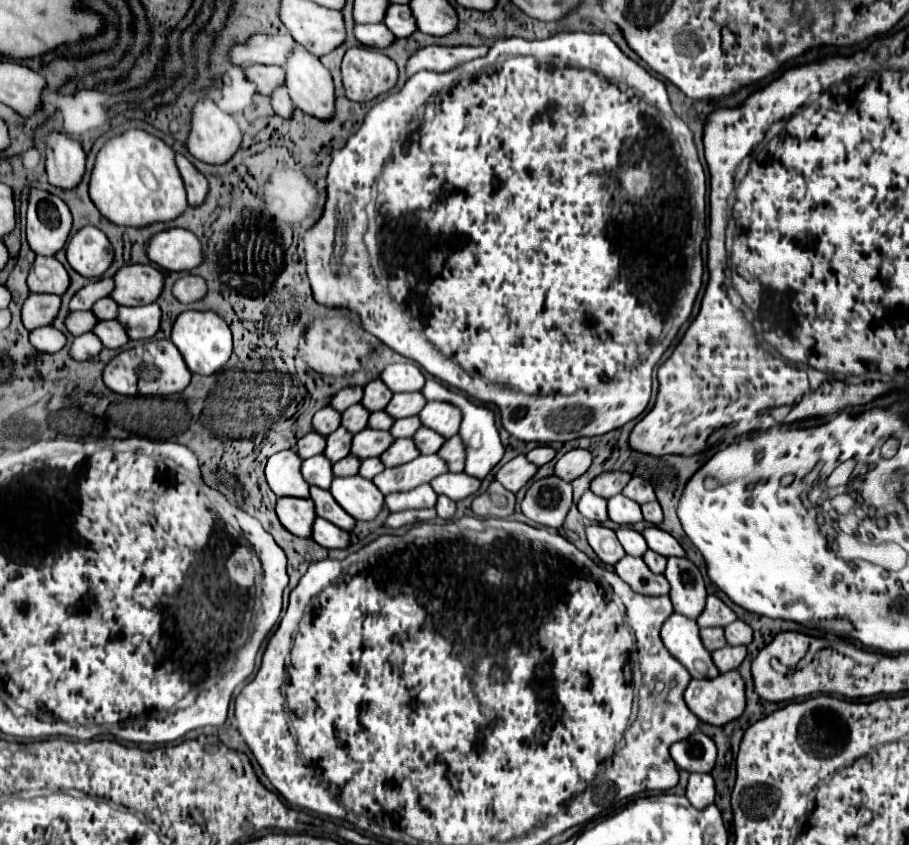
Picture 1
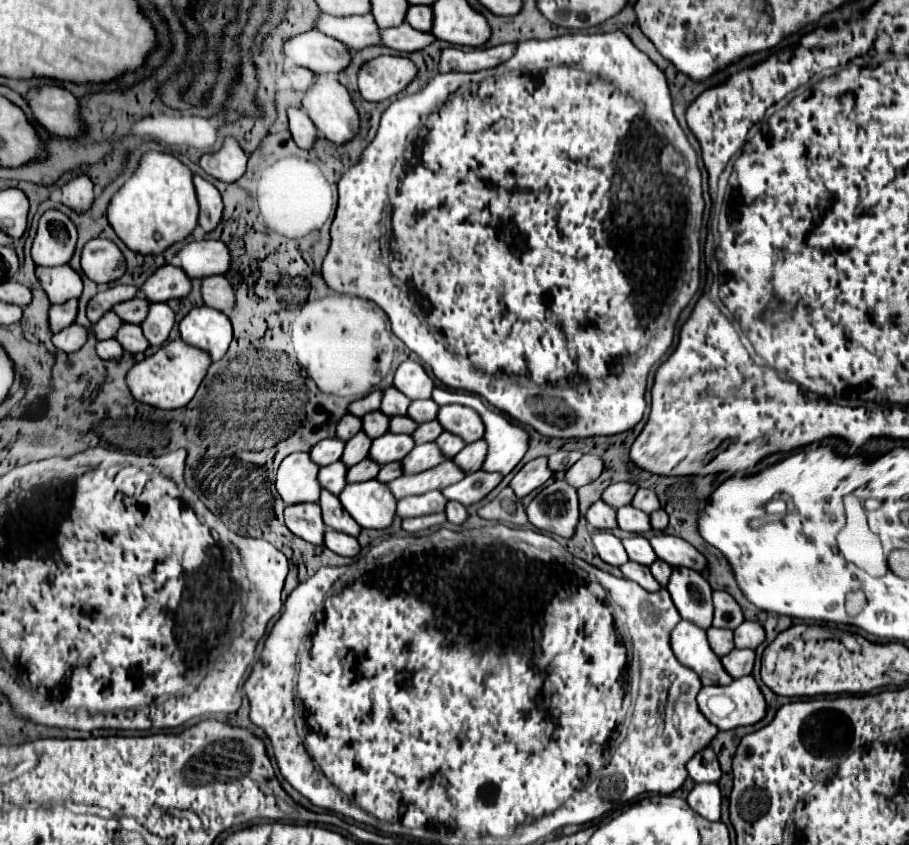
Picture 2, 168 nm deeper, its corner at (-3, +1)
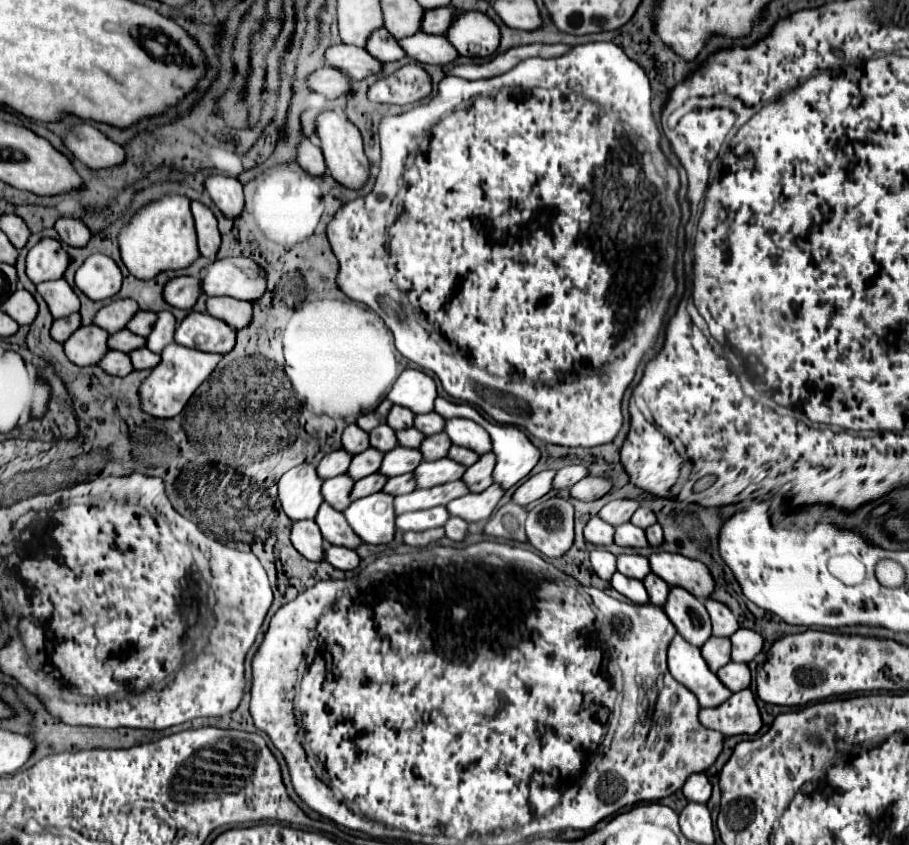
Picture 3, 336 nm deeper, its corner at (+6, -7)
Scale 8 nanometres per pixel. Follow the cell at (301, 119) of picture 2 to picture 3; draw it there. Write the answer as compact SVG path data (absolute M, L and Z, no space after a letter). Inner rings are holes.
M303 137L299 151L297 151L297 163L309 173L309 175L327 175L327 165L323 159L323 153L319 147L315 147L307 137Z

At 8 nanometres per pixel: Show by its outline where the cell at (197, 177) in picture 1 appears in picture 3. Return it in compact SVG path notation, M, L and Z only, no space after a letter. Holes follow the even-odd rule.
M199 201L191 203L191 211L195 217L195 227L197 227L197 239L199 239L199 251L203 257L215 259L219 245L221 245L221 235L217 229L217 219L211 213L209 207L205 207Z

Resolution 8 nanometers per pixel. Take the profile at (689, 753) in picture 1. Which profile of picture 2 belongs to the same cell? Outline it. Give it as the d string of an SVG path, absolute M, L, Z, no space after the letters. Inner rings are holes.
M710 747L698 751L688 763L686 763L688 775L696 781L696 783L706 783L706 781L718 781L720 779L720 765L718 759L714 755L714 751Z

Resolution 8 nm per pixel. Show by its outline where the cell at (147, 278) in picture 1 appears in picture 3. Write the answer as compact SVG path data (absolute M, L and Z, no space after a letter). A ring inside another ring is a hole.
M177 277L165 285L165 301L177 309L191 309L201 295L199 277Z

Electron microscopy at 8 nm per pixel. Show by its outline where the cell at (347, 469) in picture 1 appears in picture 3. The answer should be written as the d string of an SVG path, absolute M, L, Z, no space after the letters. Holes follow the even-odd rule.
M373 473L373 475L369 475L369 477L363 477L363 479L355 481L355 487L353 487L353 491L351 491L351 499L357 501L357 499L361 499L361 497L367 497L367 495L373 495L373 493L383 491L385 481L387 481L387 477L381 475L381 473Z

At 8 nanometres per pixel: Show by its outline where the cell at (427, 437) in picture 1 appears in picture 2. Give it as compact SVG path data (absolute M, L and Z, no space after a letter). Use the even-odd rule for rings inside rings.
M444 431L444 433L440 433L438 435L438 439L434 441L436 445L438 445L438 449L446 455L446 457L454 457L454 453L458 453L466 443L460 439L460 437L454 437L452 433L448 433L448 431Z

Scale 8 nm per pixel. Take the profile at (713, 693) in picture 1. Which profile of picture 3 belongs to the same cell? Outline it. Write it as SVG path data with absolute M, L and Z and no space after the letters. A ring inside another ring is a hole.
M749 689L733 693L729 701L715 709L701 709L699 721L707 729L715 729L727 737L755 735L763 725L759 707L755 703L755 695Z

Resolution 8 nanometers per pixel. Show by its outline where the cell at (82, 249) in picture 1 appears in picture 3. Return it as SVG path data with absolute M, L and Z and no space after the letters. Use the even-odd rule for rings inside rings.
M95 253L77 269L75 285L93 301L109 299L121 289L121 269L111 257Z

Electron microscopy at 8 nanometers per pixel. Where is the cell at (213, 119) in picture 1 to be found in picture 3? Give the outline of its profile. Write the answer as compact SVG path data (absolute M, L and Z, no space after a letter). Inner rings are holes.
M211 175L207 177L205 187L213 203L223 213L223 217L233 219L233 221L241 217L245 199L243 199L243 185L237 179L225 177L225 175Z

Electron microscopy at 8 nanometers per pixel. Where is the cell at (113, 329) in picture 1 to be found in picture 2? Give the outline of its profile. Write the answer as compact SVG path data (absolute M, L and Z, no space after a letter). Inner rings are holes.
M124 323L122 329L118 329L116 341L128 353L140 353L140 351L146 351L146 347L148 347L148 341L142 335L142 329L138 325L130 325L130 323Z

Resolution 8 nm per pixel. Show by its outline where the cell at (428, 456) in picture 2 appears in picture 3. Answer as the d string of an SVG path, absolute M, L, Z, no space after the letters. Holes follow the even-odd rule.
M441 459L441 461L423 461L415 469L417 487L427 489L433 485L443 485L449 481L459 481L465 473L465 465L455 463L453 459Z

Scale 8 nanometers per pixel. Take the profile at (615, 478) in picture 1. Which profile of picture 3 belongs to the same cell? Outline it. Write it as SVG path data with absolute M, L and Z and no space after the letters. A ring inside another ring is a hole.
M615 499L615 501L607 503L607 505L599 511L599 517L601 517L603 521L607 521L609 525L617 527L617 525L627 523L637 509L639 509L639 503L633 501L633 499Z

